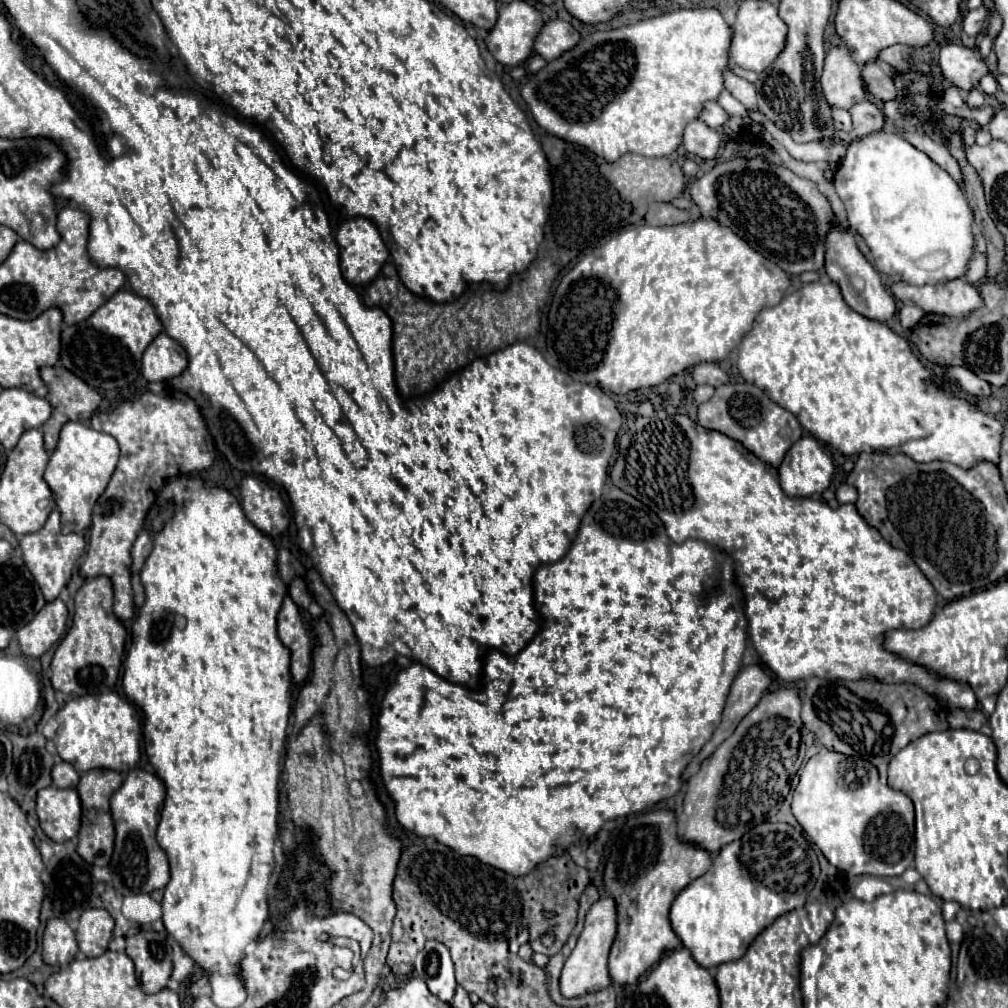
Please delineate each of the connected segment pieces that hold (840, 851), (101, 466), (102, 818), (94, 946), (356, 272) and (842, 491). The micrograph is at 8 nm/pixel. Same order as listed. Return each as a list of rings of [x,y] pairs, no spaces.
[[[820,748],[820,752],[816,756],[812,756],[802,774],[800,774],[800,782],[798,788],[794,790],[794,798],[792,798],[792,814],[796,816],[798,824],[804,828],[804,832],[812,838],[812,842],[822,850],[822,854],[828,858],[828,862],[832,866],[836,866],[838,870],[844,870],[848,874],[872,874],[872,876],[900,876],[906,868],[910,868],[914,864],[914,804],[908,796],[904,796],[904,792],[892,790],[892,788],[884,788],[878,780],[878,770],[874,764],[870,764],[868,760],[850,760],[850,756],[840,754],[840,752],[832,752],[826,748]]]
[[[66,422],[62,426],[58,446],[54,448],[44,472],[44,480],[50,486],[54,502],[62,514],[62,532],[70,534],[90,528],[92,506],[108,486],[118,454],[120,450],[116,448],[116,440],[112,440],[112,436],[84,426],[82,422]]]
[[[90,770],[84,772],[80,776],[78,782],[78,794],[82,800],[82,828],[78,832],[80,844],[78,844],[78,854],[88,862],[88,864],[96,864],[96,866],[106,866],[110,856],[112,856],[112,848],[114,848],[114,822],[110,816],[110,796],[114,794],[116,788],[120,788],[122,784],[122,776],[114,770]]]
[[[104,908],[84,910],[76,930],[76,940],[80,950],[90,958],[102,956],[112,938],[112,928],[114,928],[114,920],[108,914],[108,910]]]
[[[368,218],[346,220],[336,232],[336,242],[340,246],[340,270],[350,284],[372,282],[388,260],[388,248]]]
[[[842,484],[838,490],[836,490],[836,498],[840,504],[854,504],[856,498],[858,498],[858,492],[856,488],[848,486],[848,484]]]

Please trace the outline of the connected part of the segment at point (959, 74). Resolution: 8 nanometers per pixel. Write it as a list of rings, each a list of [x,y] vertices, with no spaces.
[[[946,44],[940,50],[940,70],[946,82],[968,92],[978,86],[980,78],[990,72],[986,62],[970,48]]]

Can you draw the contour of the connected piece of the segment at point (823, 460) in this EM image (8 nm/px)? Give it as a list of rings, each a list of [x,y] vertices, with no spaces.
[[[802,436],[788,450],[778,474],[786,496],[808,498],[830,486],[834,464],[812,436]]]

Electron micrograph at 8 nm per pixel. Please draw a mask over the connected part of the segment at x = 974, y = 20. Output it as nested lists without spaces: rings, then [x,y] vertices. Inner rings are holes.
[[[980,6],[980,8],[976,8],[976,10],[970,10],[970,12],[966,14],[964,22],[962,22],[964,32],[966,32],[968,36],[978,36],[978,34],[982,32],[982,26],[984,26],[986,16],[988,16],[988,10],[986,10],[984,6]]]

